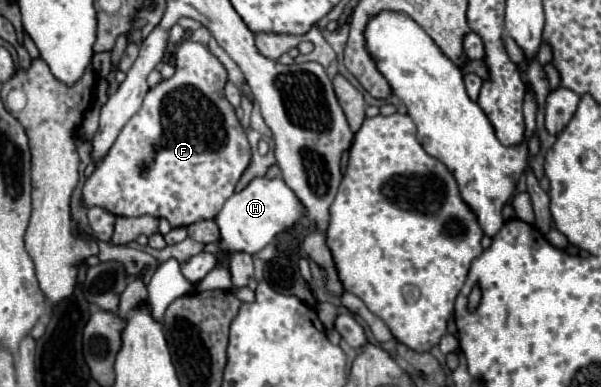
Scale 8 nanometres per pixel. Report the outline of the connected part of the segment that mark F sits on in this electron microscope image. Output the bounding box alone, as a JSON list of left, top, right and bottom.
[82,41,250,243]

